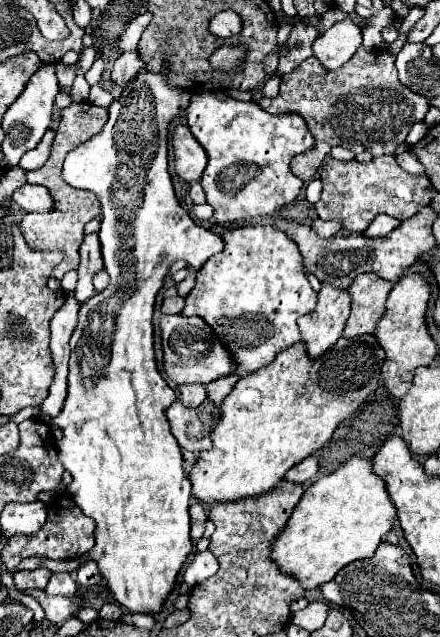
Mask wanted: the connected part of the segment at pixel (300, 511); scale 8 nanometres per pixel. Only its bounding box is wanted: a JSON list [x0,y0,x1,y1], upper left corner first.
[270,459,396,591]

